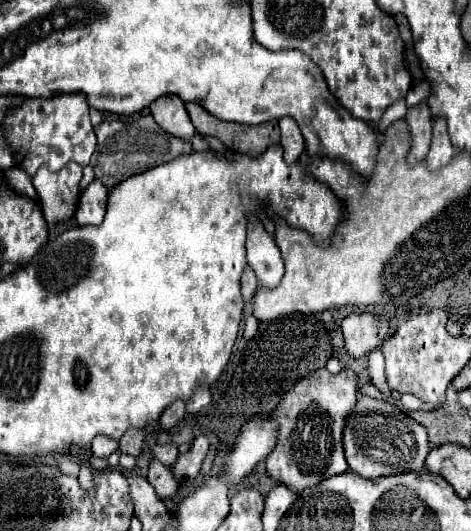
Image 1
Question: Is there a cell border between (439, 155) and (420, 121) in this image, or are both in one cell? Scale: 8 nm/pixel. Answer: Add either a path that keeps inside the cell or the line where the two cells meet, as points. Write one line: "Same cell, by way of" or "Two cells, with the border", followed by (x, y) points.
Two cells, with the border (425, 159), (425, 157), (428, 155), (428, 150), (432, 139), (433, 117)

